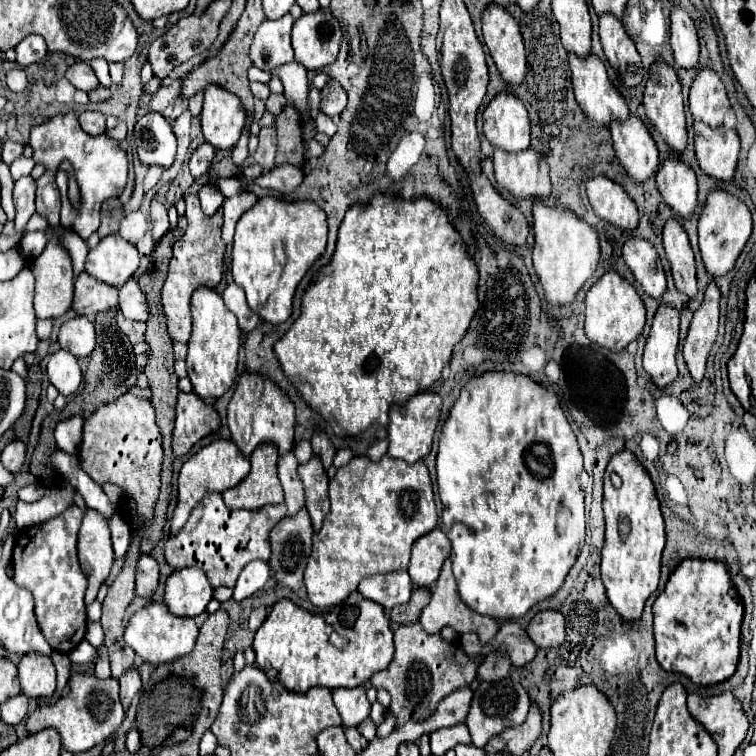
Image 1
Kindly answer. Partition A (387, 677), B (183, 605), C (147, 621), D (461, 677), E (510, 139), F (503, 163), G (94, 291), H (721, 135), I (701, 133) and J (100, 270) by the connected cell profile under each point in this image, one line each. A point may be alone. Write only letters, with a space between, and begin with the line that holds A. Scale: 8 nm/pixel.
A D
B
C
E
F
G
H I
J

